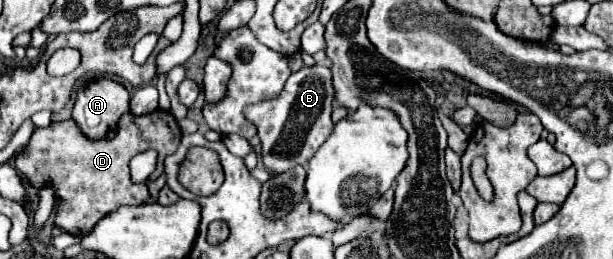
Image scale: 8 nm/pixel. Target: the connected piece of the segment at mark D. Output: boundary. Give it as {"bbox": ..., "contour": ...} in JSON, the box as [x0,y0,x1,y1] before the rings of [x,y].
{"bbox":[16,111,182,237],"contour":[[[154,111],[154,113],[148,113],[148,115],[140,115],[140,117],[136,117],[132,113],[126,113],[126,115],[120,117],[118,127],[110,137],[92,139],[92,141],[80,131],[80,127],[72,119],[66,119],[66,121],[50,123],[44,129],[36,129],[34,135],[30,137],[28,145],[16,155],[16,167],[24,177],[28,177],[30,185],[34,185],[34,187],[42,187],[44,183],[54,185],[56,195],[62,199],[62,205],[56,213],[56,225],[60,229],[64,229],[66,233],[84,237],[86,233],[90,233],[96,227],[96,223],[102,217],[106,217],[114,209],[124,207],[124,205],[142,205],[150,199],[148,185],[146,183],[134,183],[130,179],[128,163],[134,155],[142,153],[142,151],[148,151],[148,149],[156,149],[158,151],[158,169],[150,175],[150,181],[154,181],[164,171],[164,159],[178,149],[180,137],[182,137],[182,131],[178,127],[178,121],[168,111]]]}

